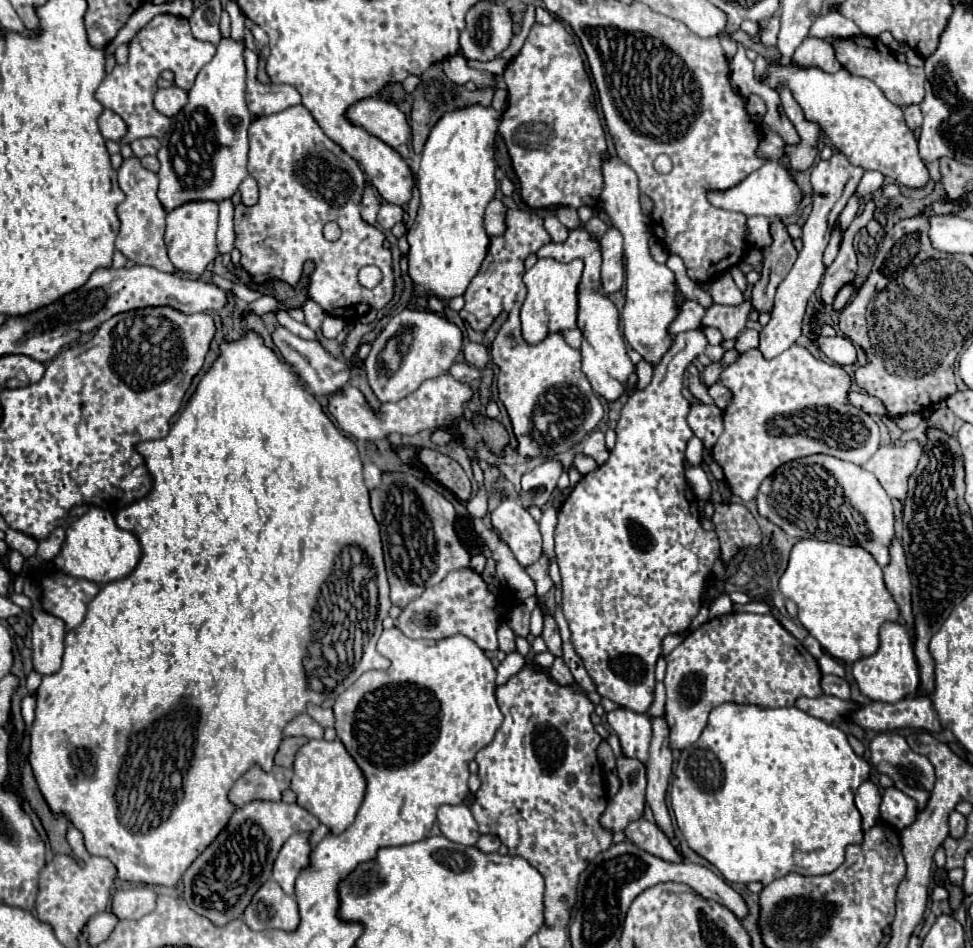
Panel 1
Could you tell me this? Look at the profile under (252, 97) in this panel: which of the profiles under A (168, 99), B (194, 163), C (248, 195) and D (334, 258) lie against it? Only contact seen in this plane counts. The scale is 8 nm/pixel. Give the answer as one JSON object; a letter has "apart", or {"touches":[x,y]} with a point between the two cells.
{"A":"apart","B":{"touches":[245,82]},"C":"apart","D":{"touches":[278,111]}}

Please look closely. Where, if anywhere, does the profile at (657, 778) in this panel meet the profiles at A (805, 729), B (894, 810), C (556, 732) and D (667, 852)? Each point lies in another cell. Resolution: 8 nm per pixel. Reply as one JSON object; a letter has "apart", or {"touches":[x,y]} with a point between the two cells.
{"A":{"touches":[671,776]},"B":"apart","C":"apart","D":{"touches":[667,837]}}

